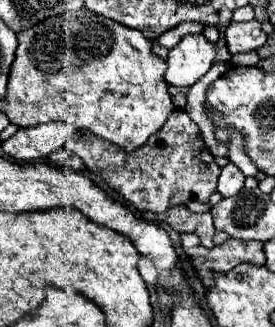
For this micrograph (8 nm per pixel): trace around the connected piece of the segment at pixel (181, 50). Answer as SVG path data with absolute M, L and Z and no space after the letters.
M202 34L186 36L168 52L168 70L164 74L164 80L174 88L190 88L210 70L210 66L214 64L214 56L216 46Z

